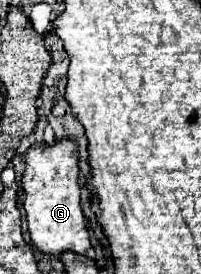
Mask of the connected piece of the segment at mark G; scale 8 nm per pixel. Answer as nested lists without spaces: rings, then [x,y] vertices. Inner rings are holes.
[[[57,140],[53,146],[47,146],[47,144],[31,146],[25,156],[25,172],[21,176],[21,186],[23,186],[23,194],[25,194],[23,206],[27,212],[31,244],[41,254],[49,254],[49,256],[61,256],[65,252],[87,254],[87,250],[91,248],[91,236],[87,230],[87,218],[83,216],[83,208],[81,208],[79,150],[77,150],[77,146],[71,140]]]

